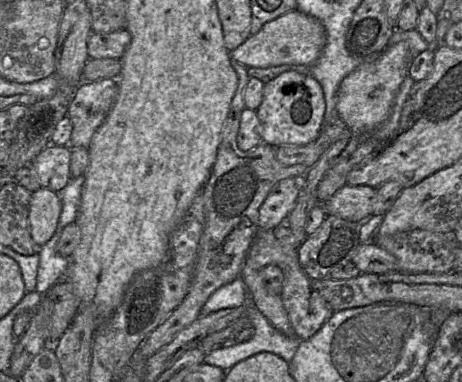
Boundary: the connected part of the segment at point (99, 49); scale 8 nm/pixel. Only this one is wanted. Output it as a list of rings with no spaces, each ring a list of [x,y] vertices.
[[[127,29],[103,34],[92,31],[88,38],[89,59],[121,59],[130,42],[131,34]]]

